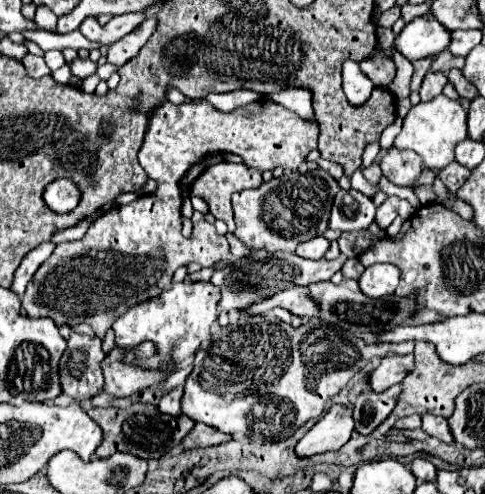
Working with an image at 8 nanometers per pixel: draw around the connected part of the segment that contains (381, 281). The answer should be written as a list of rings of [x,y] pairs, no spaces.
[[[387,263],[371,265],[359,277],[359,285],[367,297],[391,295],[391,293],[395,293],[397,283],[399,283],[399,269],[395,269],[395,265],[387,265]]]

